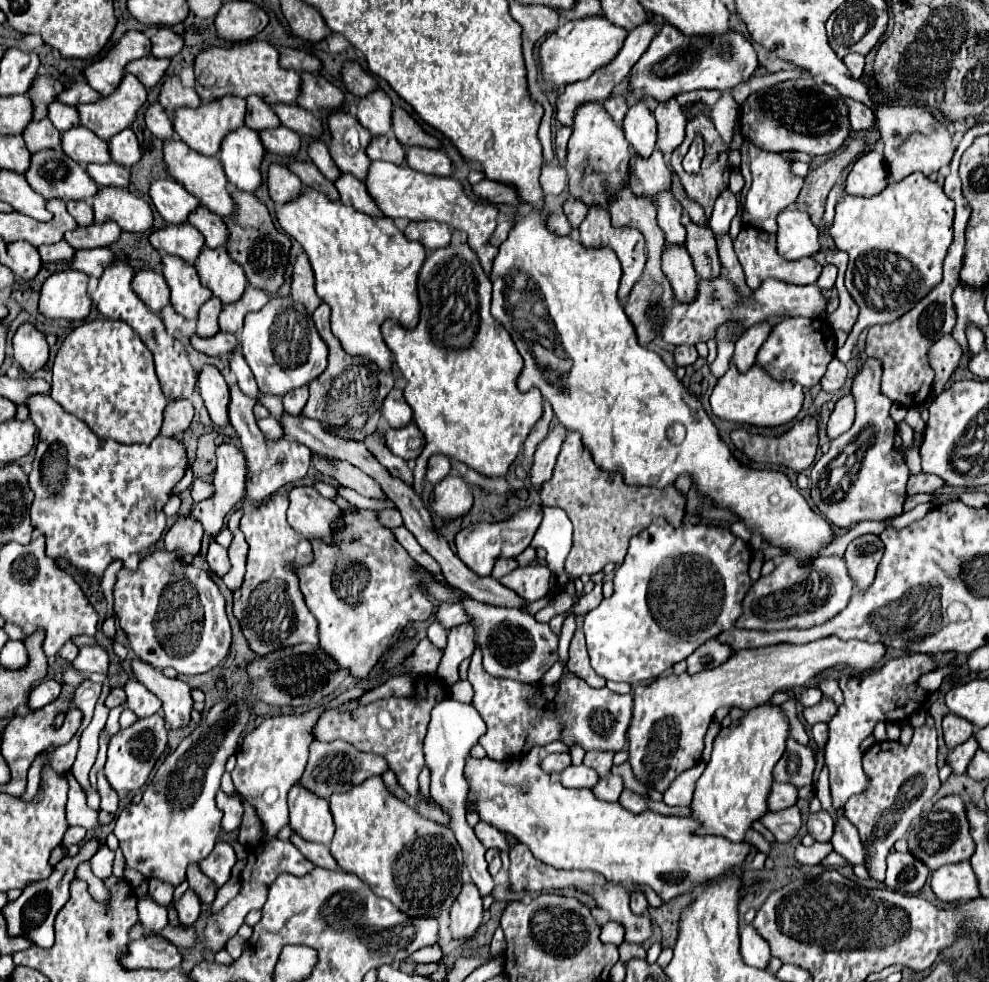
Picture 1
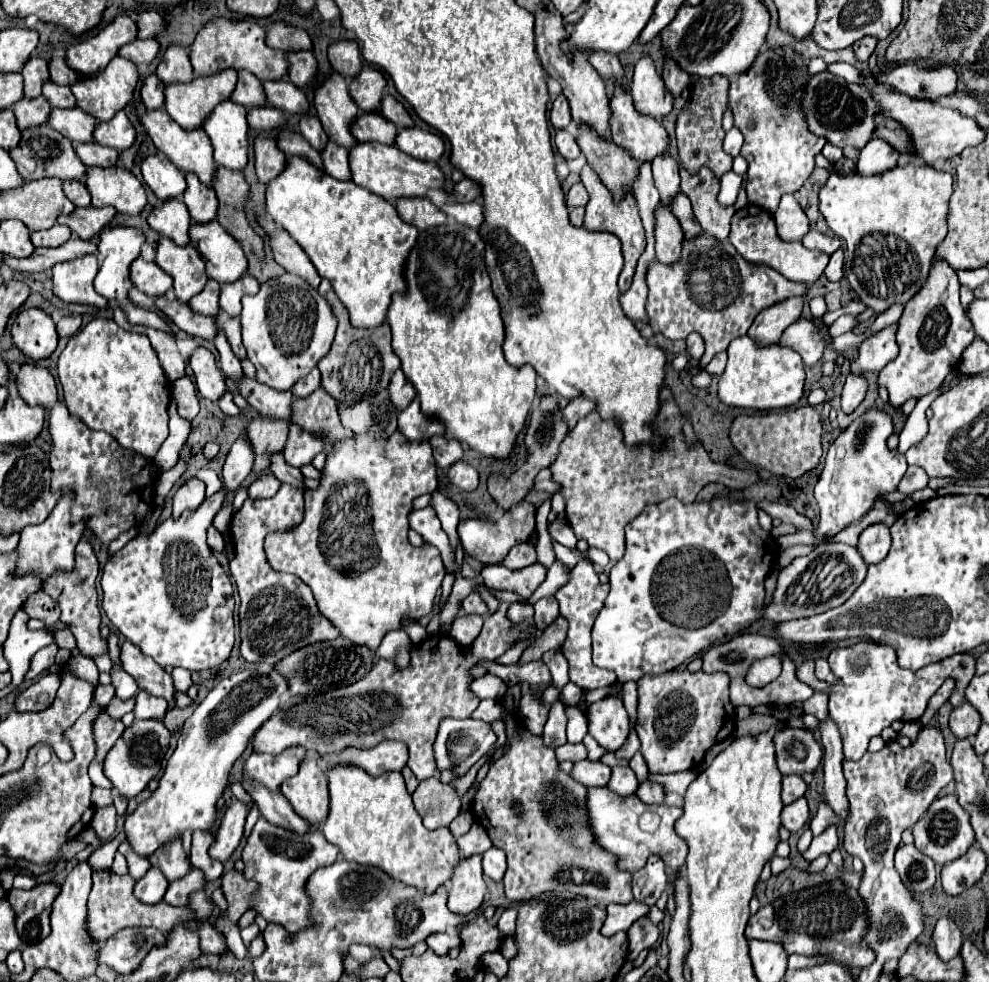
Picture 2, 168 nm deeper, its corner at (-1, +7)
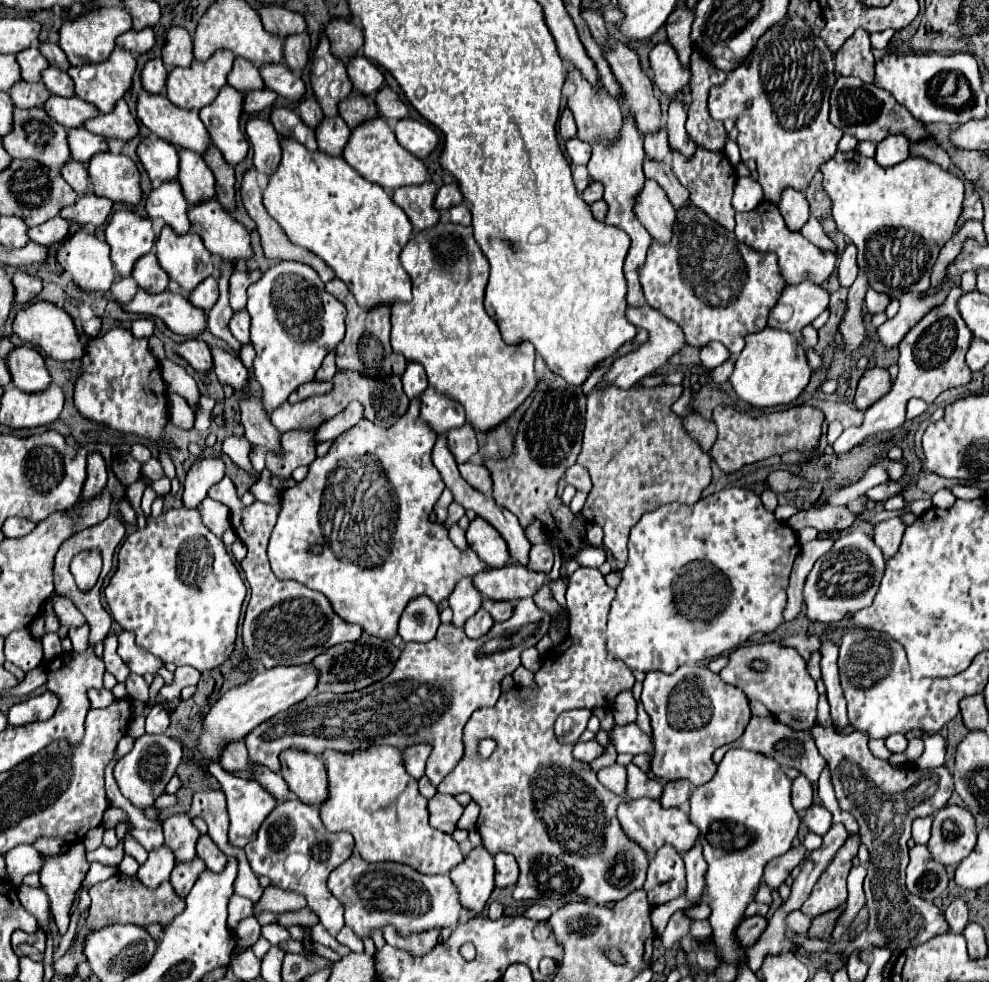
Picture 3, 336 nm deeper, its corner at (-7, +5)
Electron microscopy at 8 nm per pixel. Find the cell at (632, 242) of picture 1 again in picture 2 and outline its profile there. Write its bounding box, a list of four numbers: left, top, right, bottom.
[581,165,647,293]

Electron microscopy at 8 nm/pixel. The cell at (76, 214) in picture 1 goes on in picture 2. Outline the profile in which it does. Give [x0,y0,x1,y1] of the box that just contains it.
[63,179,91,207]

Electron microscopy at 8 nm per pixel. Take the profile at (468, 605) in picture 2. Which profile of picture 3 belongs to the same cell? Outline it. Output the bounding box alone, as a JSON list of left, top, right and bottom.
[483,601,513,621]

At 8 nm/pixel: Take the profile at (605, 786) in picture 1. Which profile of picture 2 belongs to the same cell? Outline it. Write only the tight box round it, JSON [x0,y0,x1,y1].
[609,767,639,795]

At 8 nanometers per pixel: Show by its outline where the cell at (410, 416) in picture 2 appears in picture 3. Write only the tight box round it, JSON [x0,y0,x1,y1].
[421,387,465,435]

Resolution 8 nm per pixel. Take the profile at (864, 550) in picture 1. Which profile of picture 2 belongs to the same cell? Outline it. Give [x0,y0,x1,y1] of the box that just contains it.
[859,523,891,565]

